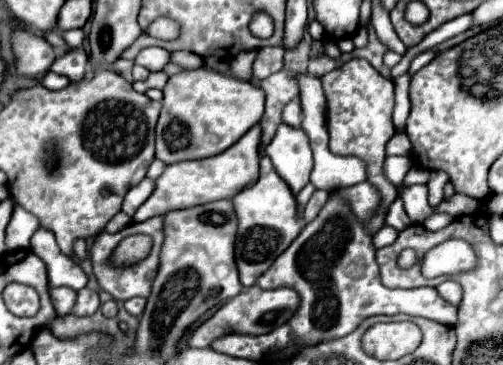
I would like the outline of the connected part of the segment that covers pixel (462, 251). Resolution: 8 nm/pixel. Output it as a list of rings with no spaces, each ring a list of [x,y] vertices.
[[[446,240],[432,248],[422,260],[422,274],[426,278],[462,274],[476,268],[476,254],[464,240]]]

